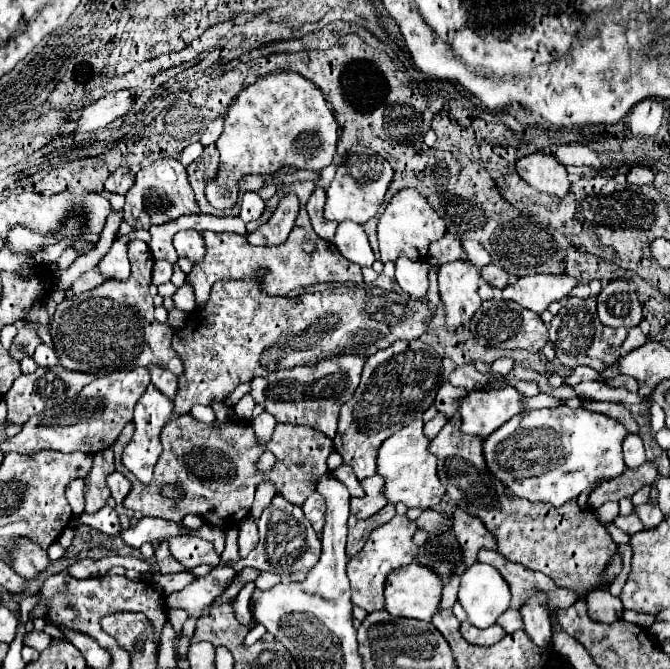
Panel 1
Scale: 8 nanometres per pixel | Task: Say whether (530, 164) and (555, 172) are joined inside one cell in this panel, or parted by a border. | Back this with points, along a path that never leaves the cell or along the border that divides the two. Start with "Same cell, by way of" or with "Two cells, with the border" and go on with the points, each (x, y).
Same cell, by way of (544, 168)

